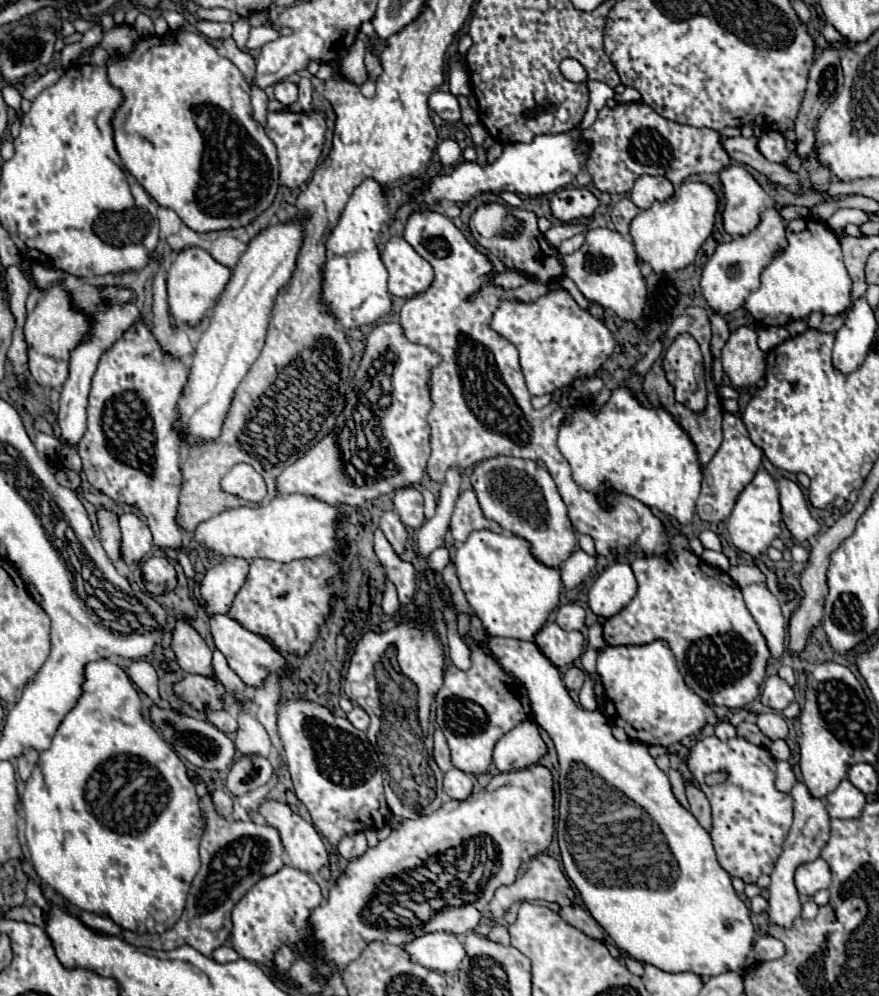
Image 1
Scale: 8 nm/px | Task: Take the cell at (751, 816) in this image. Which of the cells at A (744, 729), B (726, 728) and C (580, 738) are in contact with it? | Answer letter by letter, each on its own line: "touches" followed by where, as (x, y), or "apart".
A: touches (751, 742)
B: touches (722, 739)
C: touches (717, 858)

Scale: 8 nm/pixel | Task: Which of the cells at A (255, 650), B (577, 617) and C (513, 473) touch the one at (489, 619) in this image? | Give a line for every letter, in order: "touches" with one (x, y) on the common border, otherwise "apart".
A: apart
B: touches (556, 608)
C: touches (530, 551)

